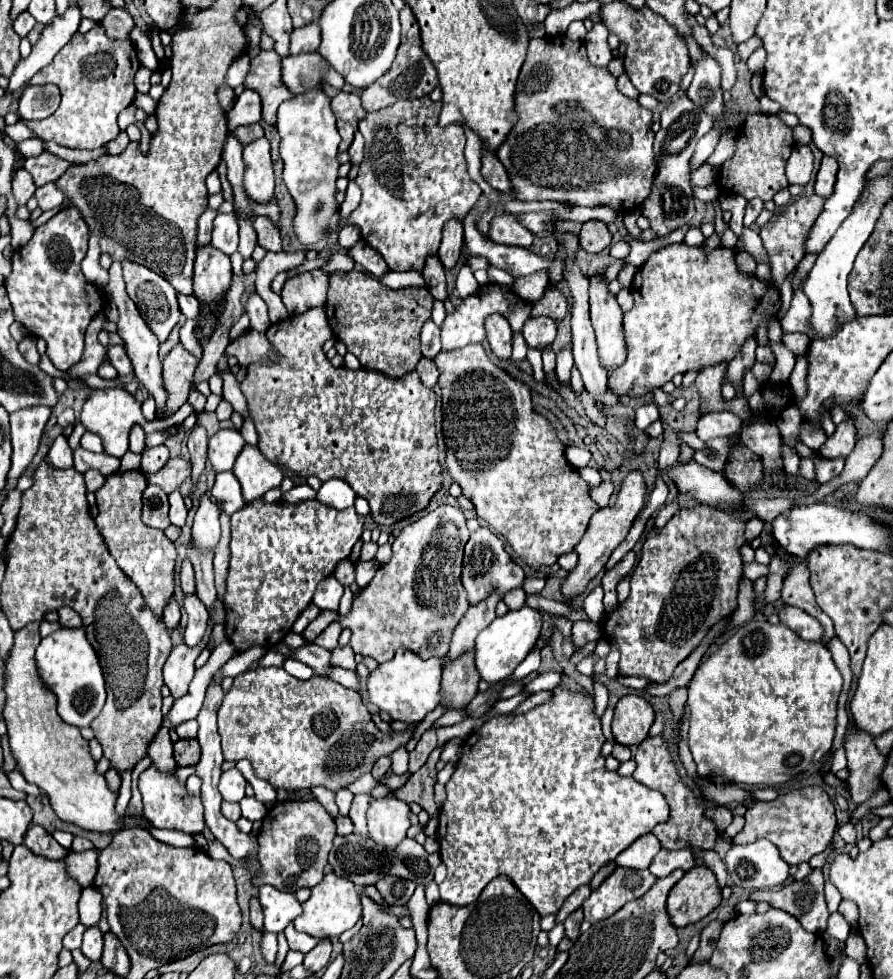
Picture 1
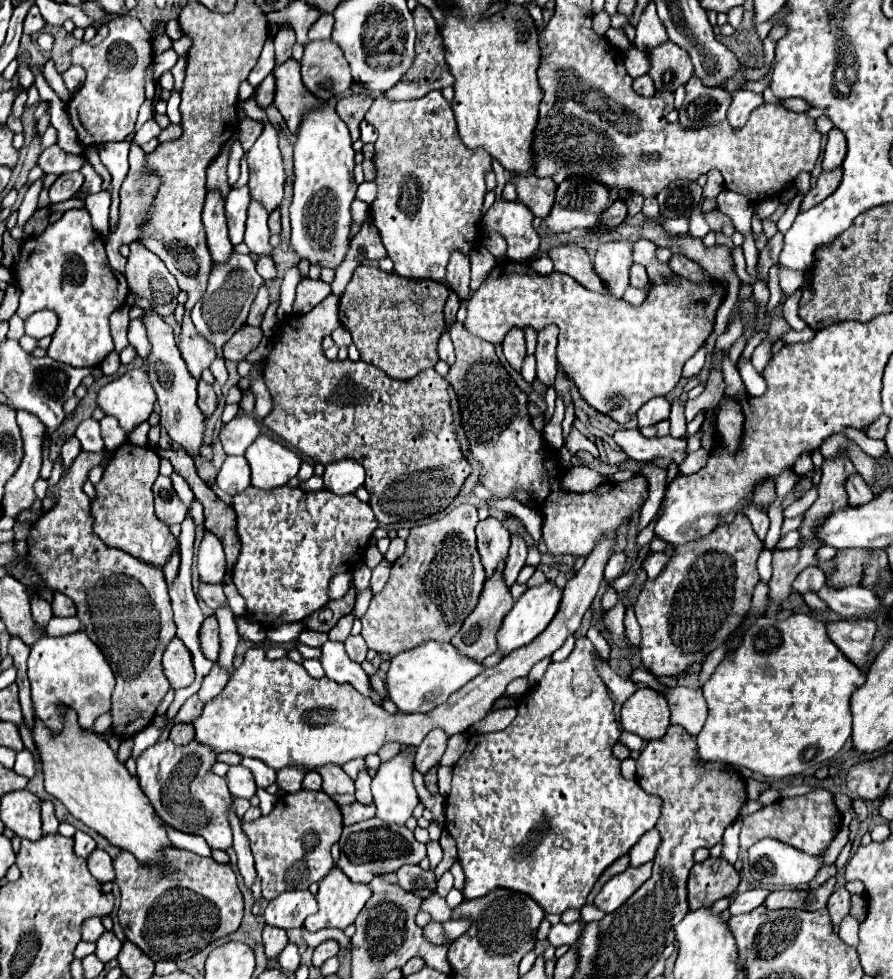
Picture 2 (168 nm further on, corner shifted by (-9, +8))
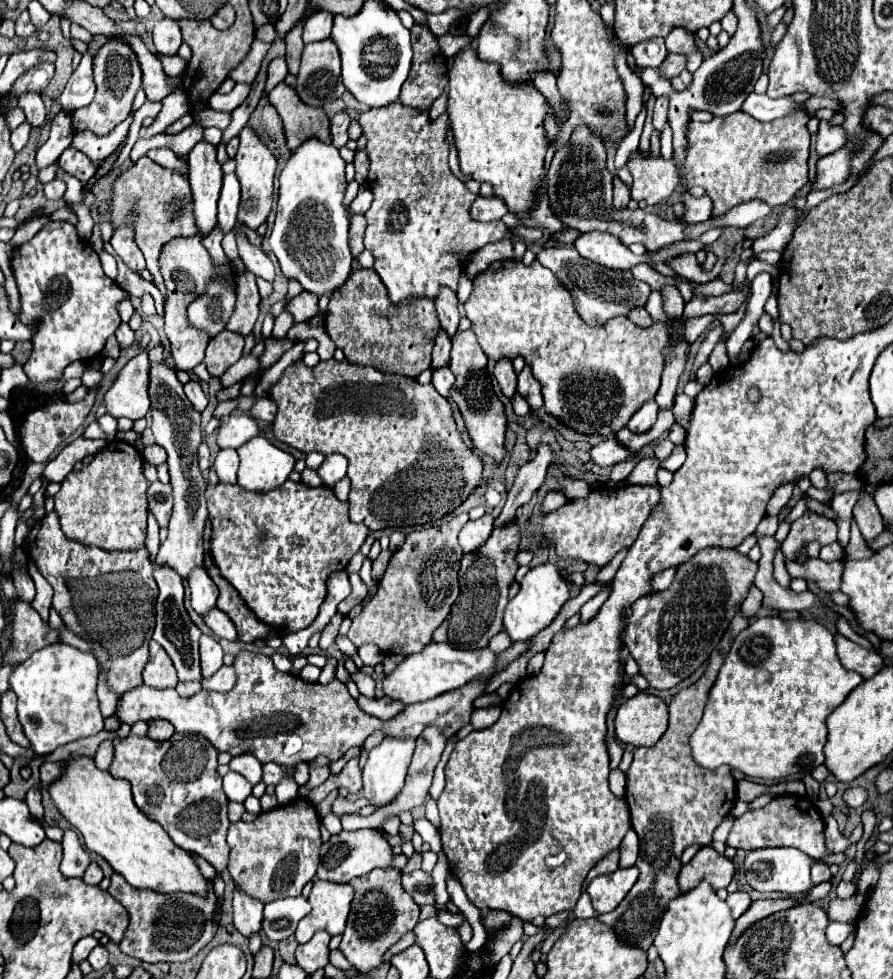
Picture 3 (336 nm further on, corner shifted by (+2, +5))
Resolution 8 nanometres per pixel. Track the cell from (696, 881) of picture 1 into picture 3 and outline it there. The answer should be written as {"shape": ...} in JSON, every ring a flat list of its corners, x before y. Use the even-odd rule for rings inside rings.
{"shape":[[711,845,701,847,699,853,683,865,679,873,679,889,681,893,689,893,701,881,707,881,715,891,725,889,735,873,735,865,725,857,719,855]]}

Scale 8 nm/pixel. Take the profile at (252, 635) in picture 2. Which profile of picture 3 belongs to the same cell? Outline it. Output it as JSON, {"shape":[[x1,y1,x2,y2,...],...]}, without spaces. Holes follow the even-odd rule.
{"shape":[[213,607,205,617,203,621,207,623,207,627,217,635,217,637,223,637,227,641,237,641,237,629,233,625,233,621,229,619,227,613,223,613,221,609]]}

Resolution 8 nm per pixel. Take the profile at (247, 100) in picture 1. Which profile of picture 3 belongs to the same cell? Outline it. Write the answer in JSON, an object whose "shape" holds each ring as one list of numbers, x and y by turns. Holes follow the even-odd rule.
{"shape":[[279,57,279,59,273,59,271,65,269,65,269,77,267,77,267,83,265,83,265,95,279,83,285,79,285,73,287,73,287,63,285,63,285,57]]}

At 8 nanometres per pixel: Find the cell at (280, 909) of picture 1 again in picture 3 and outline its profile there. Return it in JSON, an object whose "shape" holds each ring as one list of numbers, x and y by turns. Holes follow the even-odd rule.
{"shape":[[283,897,275,899,265,905,263,909,263,933,273,939,281,941,295,933,297,923,311,911,311,905,305,897]]}

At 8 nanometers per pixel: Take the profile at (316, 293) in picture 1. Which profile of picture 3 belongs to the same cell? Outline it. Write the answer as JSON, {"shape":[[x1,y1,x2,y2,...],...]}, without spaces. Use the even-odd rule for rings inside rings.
{"shape":[[303,291,299,293,297,297,293,297,287,305,287,311,295,317,295,321,307,321,311,317,317,315,319,307,317,307,317,295,309,293,309,291]]}

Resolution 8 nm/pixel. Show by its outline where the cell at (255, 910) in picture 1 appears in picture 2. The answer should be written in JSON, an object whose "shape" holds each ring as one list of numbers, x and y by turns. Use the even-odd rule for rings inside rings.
{"shape":[[266,926,262,938,264,938,264,948,266,948,266,958,268,960,276,960,280,956,282,948,286,948,286,944,288,944,286,930,282,930,282,928]]}

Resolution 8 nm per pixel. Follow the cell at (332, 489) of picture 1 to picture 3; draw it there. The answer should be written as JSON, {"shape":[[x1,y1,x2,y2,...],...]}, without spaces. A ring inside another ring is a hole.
{"shape":[[329,455,317,469,325,487,333,487,347,475,347,459,343,455]]}

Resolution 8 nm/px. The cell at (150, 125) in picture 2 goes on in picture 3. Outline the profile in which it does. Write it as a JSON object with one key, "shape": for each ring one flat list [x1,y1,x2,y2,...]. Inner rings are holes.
{"shape":[[173,91,162,100,162,108,161,113,155,117,153,125,141,127,139,137,149,139,149,137,153,137,157,133,163,133,165,127,171,125,171,121,177,121,179,117,183,117,191,109,191,103,189,103,185,91]]}

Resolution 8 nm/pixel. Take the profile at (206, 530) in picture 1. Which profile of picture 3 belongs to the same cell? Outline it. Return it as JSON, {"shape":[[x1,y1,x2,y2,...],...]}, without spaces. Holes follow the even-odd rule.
{"shape":[[199,565,195,567,189,577,187,577,187,583,189,583,189,589,191,589,191,605,193,609,199,613,199,615,205,615,217,601,217,587,215,583,211,581,205,565]]}

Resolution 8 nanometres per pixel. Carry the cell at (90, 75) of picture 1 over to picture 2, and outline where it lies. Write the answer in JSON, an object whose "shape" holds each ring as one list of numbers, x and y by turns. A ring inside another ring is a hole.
{"shape":[[122,14,116,20,110,20,104,24,92,42,80,42,72,50,72,62,82,66,86,70,86,84,74,92,72,100,68,102,68,116,70,122,78,134,78,140,84,146,100,146,106,142,122,142,136,124,138,110,144,102,144,82,146,82,146,68,152,62,152,34,140,24,140,20,132,14],[98,86,104,86,104,92,98,90]]}

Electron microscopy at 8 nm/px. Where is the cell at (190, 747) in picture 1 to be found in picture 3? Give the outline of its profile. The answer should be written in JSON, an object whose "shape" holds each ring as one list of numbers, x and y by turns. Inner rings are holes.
{"shape":[[155,719,155,721,149,723,149,733,147,735,155,741,165,741,165,739,171,739,173,733,175,733,175,727,171,727,171,723]]}

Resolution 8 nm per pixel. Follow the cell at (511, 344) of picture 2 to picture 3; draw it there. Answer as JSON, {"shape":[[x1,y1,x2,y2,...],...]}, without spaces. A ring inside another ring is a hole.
{"shape":[[499,359,497,361,497,365,495,365,495,377,497,377,503,393,511,399,513,393,515,393,515,387,517,387,517,373,513,369,511,359]]}

